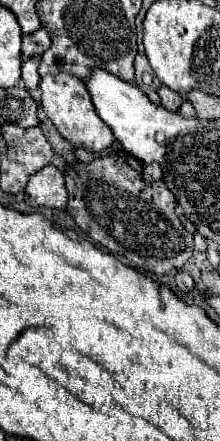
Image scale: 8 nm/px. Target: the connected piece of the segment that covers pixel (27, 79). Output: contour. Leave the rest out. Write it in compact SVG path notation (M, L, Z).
M30 57L30 59L26 59L22 63L22 81L24 81L24 87L28 91L36 91L38 89L38 83L40 83L40 75L38 75L40 59L42 57Z

